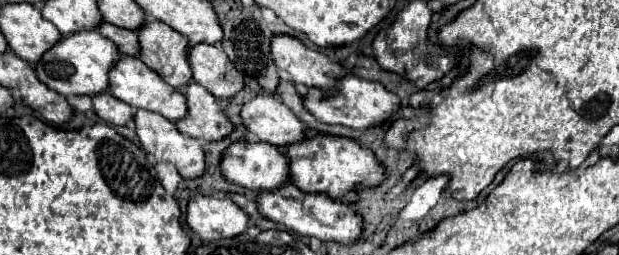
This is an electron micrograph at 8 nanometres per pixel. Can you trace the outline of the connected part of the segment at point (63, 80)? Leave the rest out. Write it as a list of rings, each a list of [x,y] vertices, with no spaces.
[[[75,32],[73,36],[63,38],[55,48],[51,48],[39,64],[35,64],[37,78],[43,80],[51,90],[63,94],[63,96],[77,96],[87,94],[93,96],[97,92],[107,92],[109,88],[109,70],[115,66],[115,62],[121,58],[115,44],[107,38],[103,38],[99,32]]]

